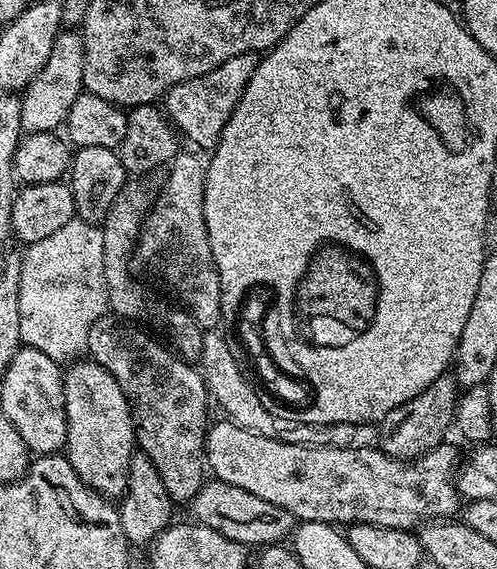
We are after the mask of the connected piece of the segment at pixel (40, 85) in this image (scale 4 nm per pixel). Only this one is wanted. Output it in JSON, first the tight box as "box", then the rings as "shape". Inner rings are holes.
{"box":[19,29,85,135],"shape":[[[71,29],[60,30],[53,41],[53,49],[49,49],[49,61],[33,77],[33,81],[22,92],[19,100],[21,113],[20,128],[28,135],[37,133],[58,132],[66,124],[69,109],[73,109],[73,101],[84,94],[83,70],[85,69],[85,45],[82,34]]]}

